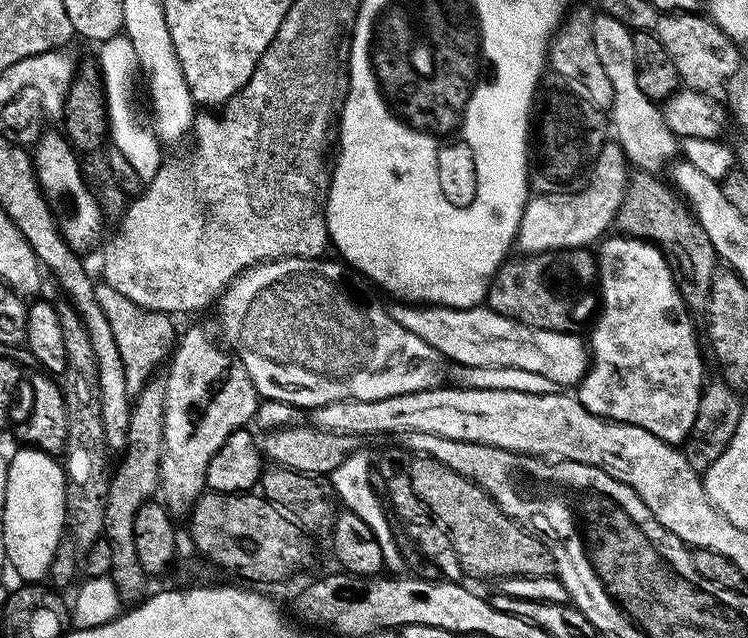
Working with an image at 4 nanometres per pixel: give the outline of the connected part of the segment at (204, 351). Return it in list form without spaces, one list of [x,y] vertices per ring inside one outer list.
[[[188,328],[181,340],[179,337],[166,364],[164,449],[158,492],[173,514],[191,513],[193,504],[206,490],[210,460],[235,431],[251,425],[252,415],[262,405],[262,397],[256,393],[239,356],[217,344],[206,329]]]

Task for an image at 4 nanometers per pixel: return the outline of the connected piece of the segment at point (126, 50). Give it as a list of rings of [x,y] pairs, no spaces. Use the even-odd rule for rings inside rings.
[[[123,34],[110,37],[99,45],[98,67],[100,75],[104,78],[104,105],[108,107],[108,131],[110,142],[118,148],[119,152],[126,158],[131,168],[137,170],[142,180],[147,179],[149,174],[159,168],[160,160],[154,155],[148,155],[145,147],[148,143],[155,141],[155,133],[140,129],[137,116],[132,113],[132,100],[128,97],[128,91],[132,88],[132,71],[137,71],[136,55],[130,38]]]

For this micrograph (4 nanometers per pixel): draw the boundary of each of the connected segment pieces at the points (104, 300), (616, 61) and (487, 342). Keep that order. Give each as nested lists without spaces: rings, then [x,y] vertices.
[[[100,282],[97,283],[95,287],[98,304],[102,308],[102,313],[106,314],[106,321],[110,324],[111,330],[113,330],[114,340],[118,346],[118,353],[121,354],[122,362],[125,364],[126,386],[128,387],[129,393],[140,393],[141,390],[144,389],[144,385],[153,379],[155,372],[152,371],[154,371],[160,363],[160,367],[165,363],[166,357],[173,347],[174,336],[172,340],[172,324],[168,321],[171,319],[162,312],[142,310],[133,300],[127,300],[118,290],[114,290],[108,284]]]
[[[596,14],[592,17],[592,33],[598,58],[606,74],[610,74],[610,86],[614,90],[610,109],[610,128],[616,131],[614,139],[620,144],[627,159],[633,165],[636,163],[637,169],[652,170],[659,160],[671,161],[678,152],[678,137],[667,128],[657,101],[638,90],[638,78],[634,74],[633,29],[614,18]]]
[[[396,302],[390,308],[394,322],[406,326],[422,342],[426,342],[445,361],[453,360],[466,368],[513,368],[542,374],[553,386],[579,385],[590,367],[590,352],[585,341],[572,332],[555,332],[545,328],[531,328],[517,320],[498,314],[493,308],[445,308],[443,306],[413,306]]]

